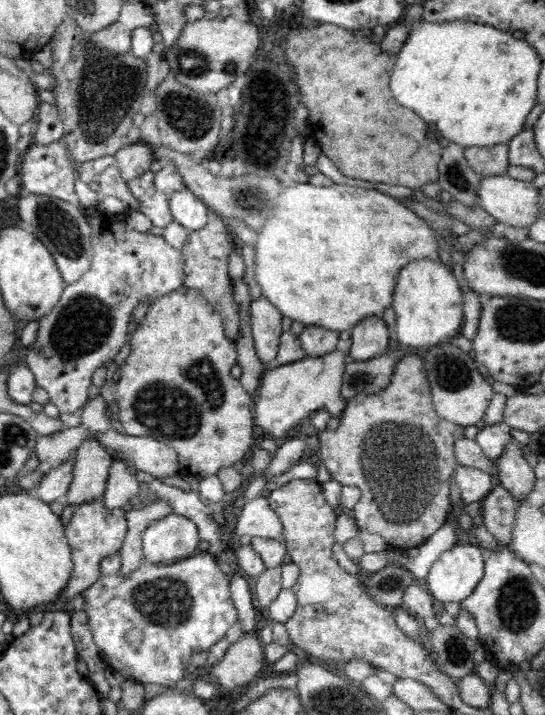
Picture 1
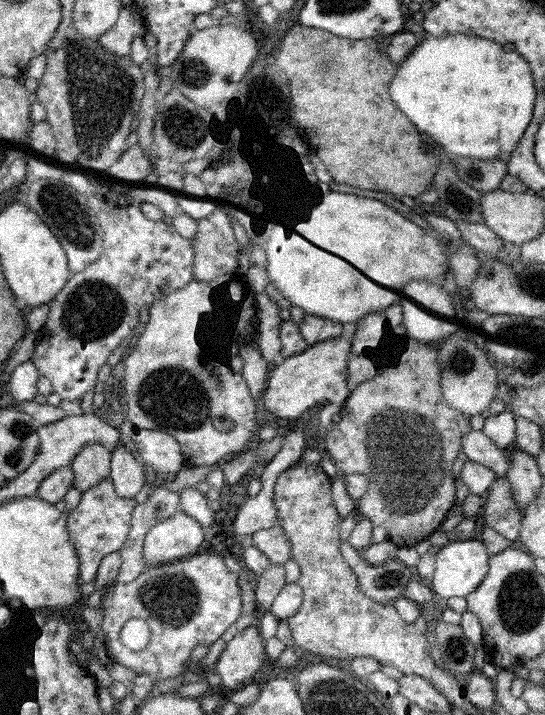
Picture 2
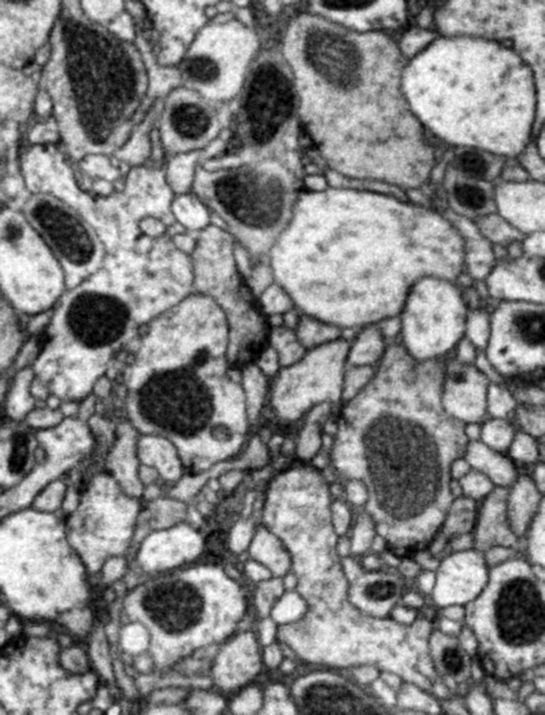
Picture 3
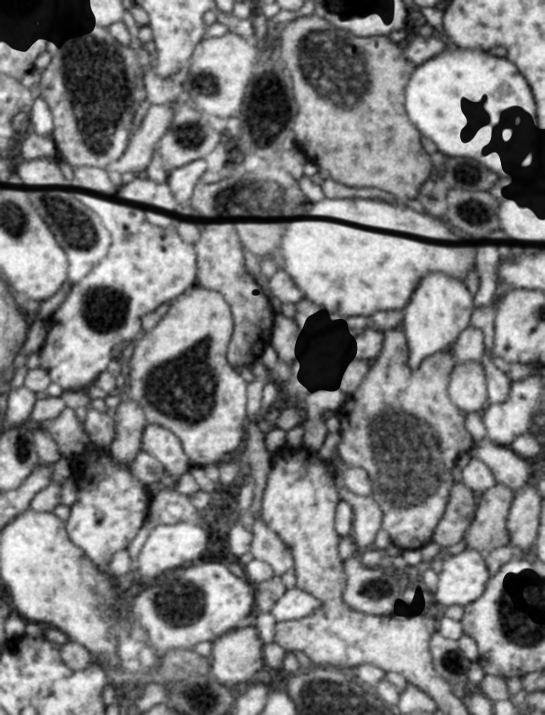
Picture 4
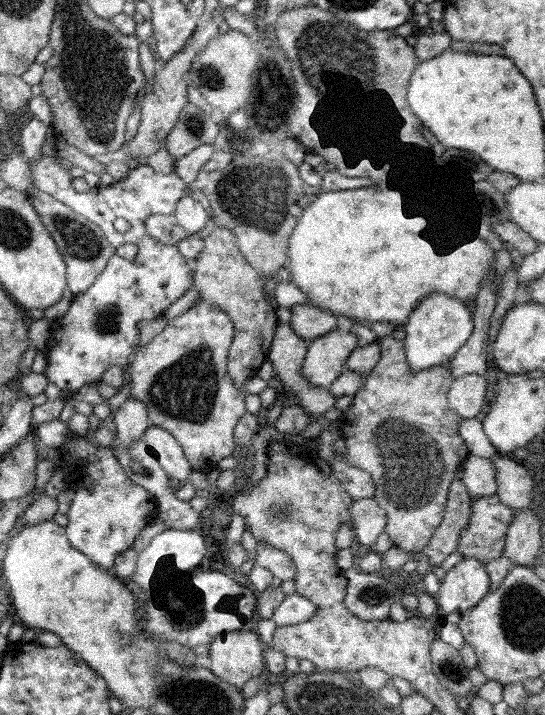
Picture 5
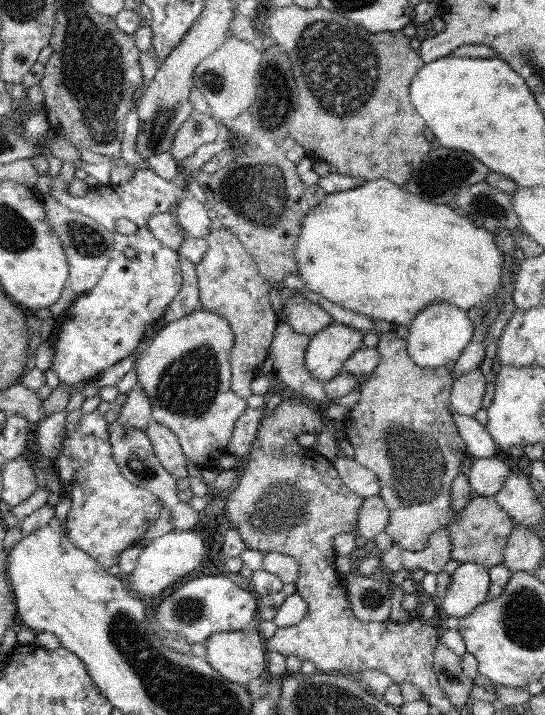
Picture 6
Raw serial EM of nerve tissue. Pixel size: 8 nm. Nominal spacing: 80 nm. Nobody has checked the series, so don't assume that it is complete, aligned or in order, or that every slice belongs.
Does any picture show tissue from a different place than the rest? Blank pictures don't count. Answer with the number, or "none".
none

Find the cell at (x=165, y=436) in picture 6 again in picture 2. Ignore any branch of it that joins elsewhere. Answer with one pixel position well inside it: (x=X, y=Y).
(x=162, y=451)

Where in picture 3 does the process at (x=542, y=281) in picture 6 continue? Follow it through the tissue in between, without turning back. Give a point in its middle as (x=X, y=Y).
(x=537, y=244)

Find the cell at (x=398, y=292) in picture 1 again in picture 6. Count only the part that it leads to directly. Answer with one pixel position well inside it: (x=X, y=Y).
(x=439, y=335)

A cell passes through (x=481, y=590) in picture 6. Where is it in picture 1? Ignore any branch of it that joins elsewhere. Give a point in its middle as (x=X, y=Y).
(x=458, y=571)

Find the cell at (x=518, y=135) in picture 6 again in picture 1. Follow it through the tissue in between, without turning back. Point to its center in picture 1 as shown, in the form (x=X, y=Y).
(x=478, y=83)

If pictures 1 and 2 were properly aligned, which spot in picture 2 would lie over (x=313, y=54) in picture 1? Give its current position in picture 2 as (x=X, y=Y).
(x=310, y=62)

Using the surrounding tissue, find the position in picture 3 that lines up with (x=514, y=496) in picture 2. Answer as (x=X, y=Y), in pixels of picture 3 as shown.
(x=511, y=503)

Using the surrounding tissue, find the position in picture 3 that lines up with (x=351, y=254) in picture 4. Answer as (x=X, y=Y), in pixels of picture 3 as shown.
(x=350, y=263)

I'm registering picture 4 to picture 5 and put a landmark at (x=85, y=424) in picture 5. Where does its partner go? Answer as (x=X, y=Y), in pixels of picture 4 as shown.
(x=86, y=418)

